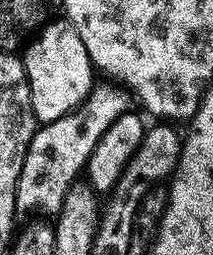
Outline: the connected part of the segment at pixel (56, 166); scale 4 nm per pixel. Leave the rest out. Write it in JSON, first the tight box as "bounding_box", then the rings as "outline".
{"bounding_box":[17,79,134,215],"outline":[[[112,79],[100,80],[93,84],[88,98],[77,109],[62,115],[62,119],[43,122],[37,128],[22,163],[22,175],[18,175],[17,210],[41,209],[49,215],[59,213],[66,191],[70,191],[72,184],[85,172],[94,147],[98,147],[98,139],[110,131],[114,119],[133,112],[134,97],[124,85]]]}

